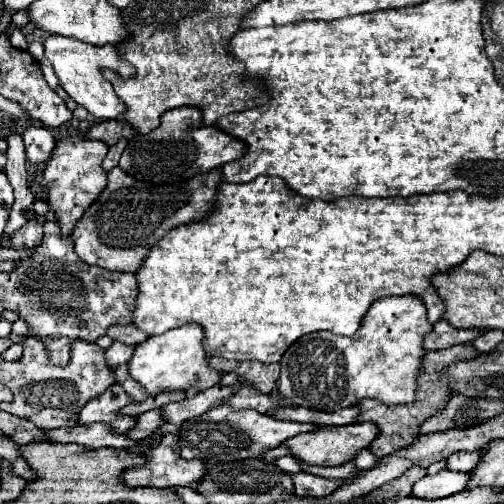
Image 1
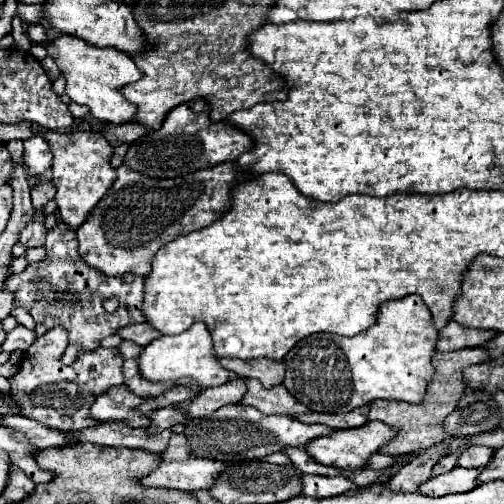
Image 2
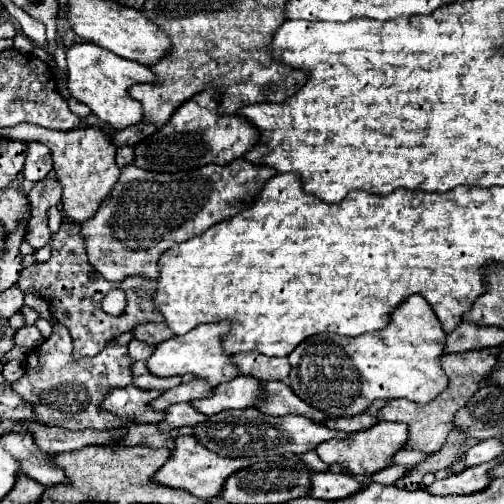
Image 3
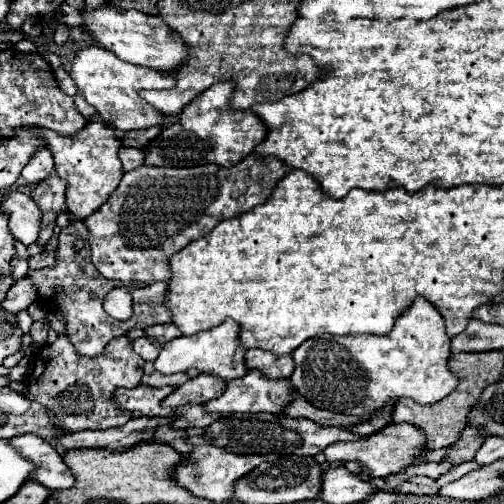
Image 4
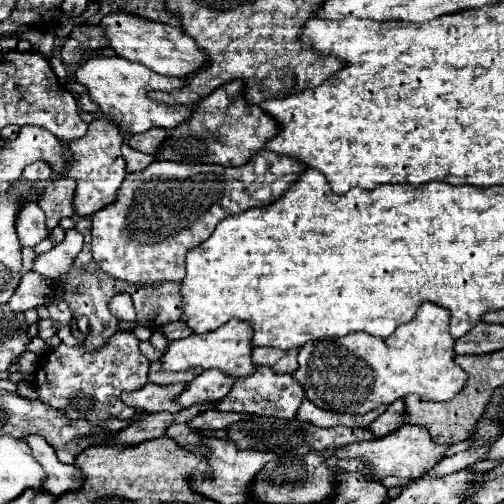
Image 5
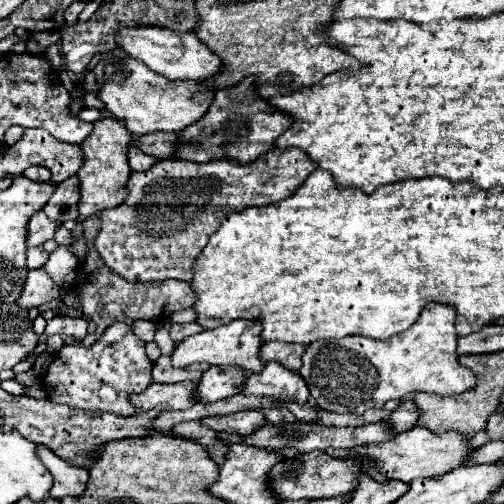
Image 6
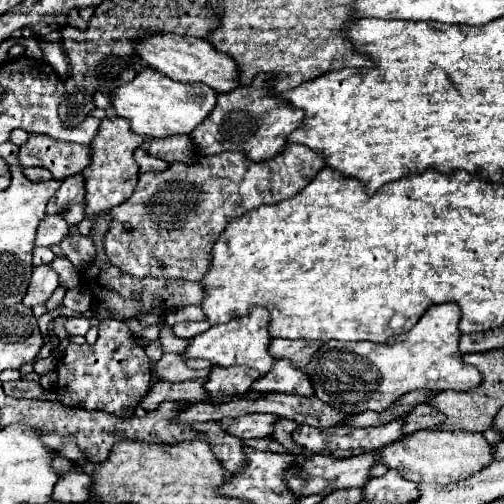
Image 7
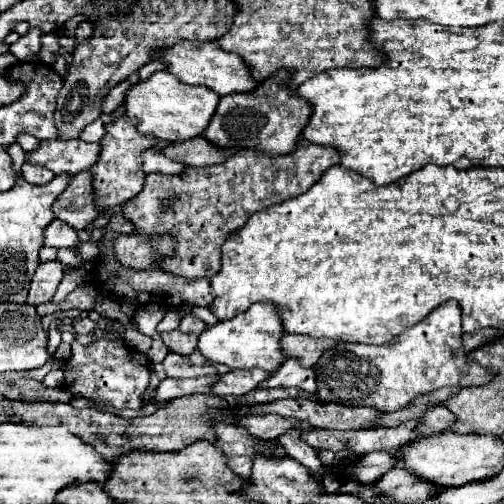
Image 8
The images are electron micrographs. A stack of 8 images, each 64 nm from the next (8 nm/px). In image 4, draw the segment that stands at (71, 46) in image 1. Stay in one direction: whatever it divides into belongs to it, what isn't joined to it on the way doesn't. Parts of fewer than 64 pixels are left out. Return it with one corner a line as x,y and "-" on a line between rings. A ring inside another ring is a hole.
92,44
92,46
82,46
74,54
70,76
78,88
78,94
82,94
84,100
96,108
96,112
100,114
100,118
104,122
112,124
120,132
150,128
154,124
168,126
168,124
176,122
176,116
172,116
172,118
160,116
160,112
156,112
156,108
146,104
138,96
140,88
172,88
174,78
170,74
162,74
162,72
152,70
152,68
128,64
128,62
120,60
116,54
108,52
106,48

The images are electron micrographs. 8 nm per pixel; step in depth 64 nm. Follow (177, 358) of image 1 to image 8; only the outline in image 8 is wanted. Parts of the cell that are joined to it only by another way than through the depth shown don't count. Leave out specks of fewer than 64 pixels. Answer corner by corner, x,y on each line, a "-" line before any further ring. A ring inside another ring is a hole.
252,304
248,312
204,330
198,338
198,350
212,364
224,364
228,368
256,366
266,372
274,372
276,364
284,360
280,352
280,336
284,336
284,332
280,328
280,316
276,316
276,308
272,308
272,304

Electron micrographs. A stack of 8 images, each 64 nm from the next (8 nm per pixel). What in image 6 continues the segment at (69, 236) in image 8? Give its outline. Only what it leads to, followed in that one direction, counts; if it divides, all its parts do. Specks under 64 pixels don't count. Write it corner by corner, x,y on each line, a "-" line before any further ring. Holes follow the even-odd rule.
34,212
26,224
26,244
28,246
40,246
42,242
50,240
56,232
60,222
50,222
44,212

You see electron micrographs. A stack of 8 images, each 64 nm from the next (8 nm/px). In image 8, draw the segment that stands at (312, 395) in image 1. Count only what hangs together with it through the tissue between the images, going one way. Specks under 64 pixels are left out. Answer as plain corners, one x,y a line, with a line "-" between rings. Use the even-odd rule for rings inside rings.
448,300
434,308
422,322
402,332
402,340
384,346
346,344
338,342
328,348
314,364
318,392
322,402
344,406
364,406
382,412
404,408
414,396
426,394
444,386
484,386
492,374
480,364
470,362
462,344
460,308
456,300

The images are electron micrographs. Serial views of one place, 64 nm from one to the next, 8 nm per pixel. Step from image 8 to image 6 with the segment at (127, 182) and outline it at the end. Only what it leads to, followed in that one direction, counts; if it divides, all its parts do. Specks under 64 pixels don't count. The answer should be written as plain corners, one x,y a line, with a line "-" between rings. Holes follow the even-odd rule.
100,118
94,122
94,130
92,134
80,144
82,154
84,154
84,164
82,168
76,172
78,180
80,180
80,204
78,204
78,212
82,218
88,218
92,214
98,214
100,210
118,206
124,196
126,196
126,182
130,176
130,168
128,168
128,144
132,134
124,128
124,124
120,124
116,118

